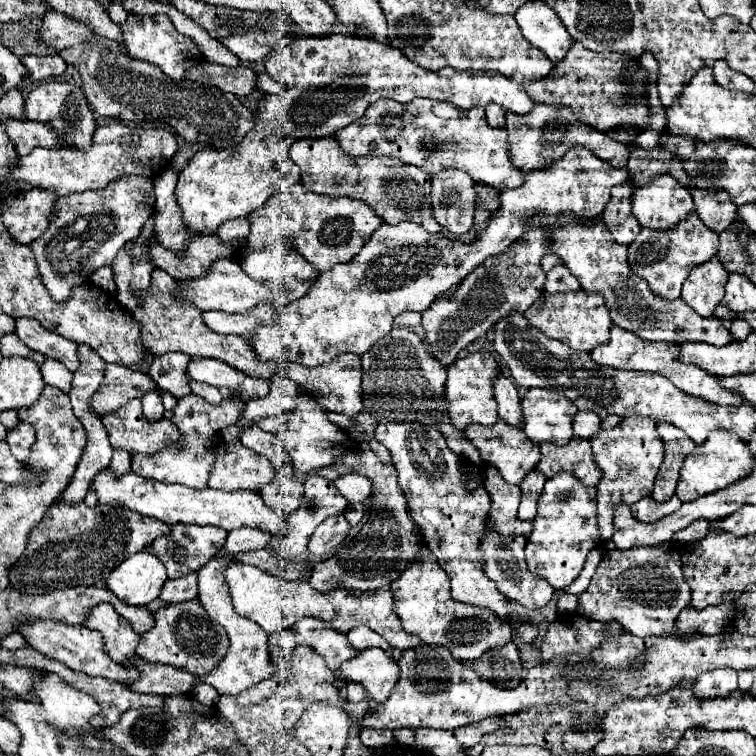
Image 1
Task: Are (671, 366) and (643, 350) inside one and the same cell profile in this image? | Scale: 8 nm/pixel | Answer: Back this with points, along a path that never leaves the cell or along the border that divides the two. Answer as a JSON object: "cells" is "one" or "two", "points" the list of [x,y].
{"cells":"one","points":[[655,362]]}

